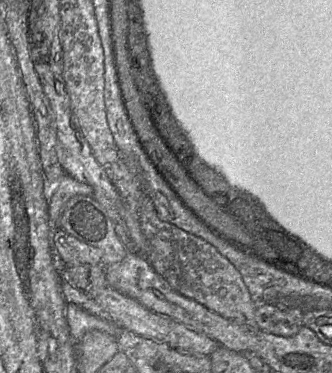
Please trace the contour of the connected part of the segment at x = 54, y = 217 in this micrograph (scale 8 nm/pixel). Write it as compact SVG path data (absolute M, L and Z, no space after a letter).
M64 174L55 185L54 193L48 200L49 223L53 230L60 228L60 217L67 201L76 195L92 196L92 188L73 177Z

